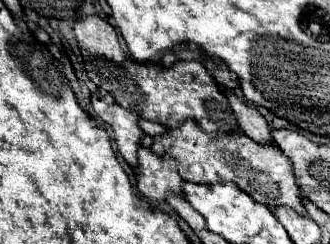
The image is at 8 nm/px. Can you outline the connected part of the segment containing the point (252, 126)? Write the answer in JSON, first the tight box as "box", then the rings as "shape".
{"box":[224,91,272,143],"shape":[[[224,91],[228,101],[230,101],[230,107],[232,111],[236,113],[238,117],[238,123],[240,123],[240,129],[252,137],[256,143],[272,143],[272,129],[270,125],[266,123],[266,119],[256,111],[256,107],[248,105],[248,103],[242,103],[234,93],[230,91]]]}

